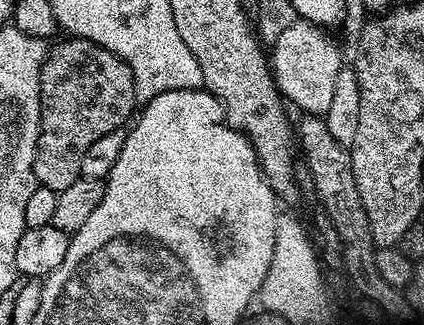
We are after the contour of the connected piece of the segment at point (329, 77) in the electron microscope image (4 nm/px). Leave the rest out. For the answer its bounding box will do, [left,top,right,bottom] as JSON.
[269,19,345,115]

